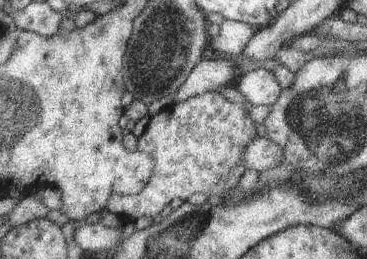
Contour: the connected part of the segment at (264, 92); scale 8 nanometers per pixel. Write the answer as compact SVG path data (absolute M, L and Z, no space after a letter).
M265 68L245 72L234 83L235 88L250 104L273 105L282 92L281 84L275 74Z

